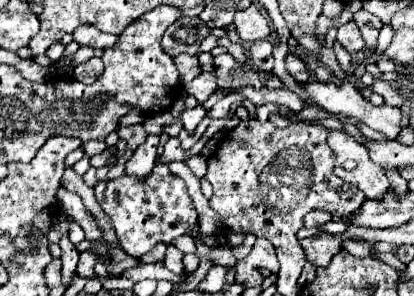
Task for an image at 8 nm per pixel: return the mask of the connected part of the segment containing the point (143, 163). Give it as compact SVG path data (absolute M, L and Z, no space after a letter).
M148 135L146 141L138 145L134 155L126 161L126 173L146 177L156 161L156 147L158 147L158 135Z

